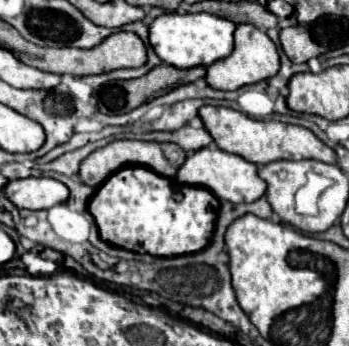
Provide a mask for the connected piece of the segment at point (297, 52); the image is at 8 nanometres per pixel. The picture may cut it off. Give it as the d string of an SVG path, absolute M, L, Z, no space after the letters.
M293 26L293 28L283 28L281 34L281 46L285 50L285 54L289 56L291 62L295 64L301 64L301 62L307 62L309 58L313 56L321 56L327 52L325 46L319 46L309 30L305 26Z

